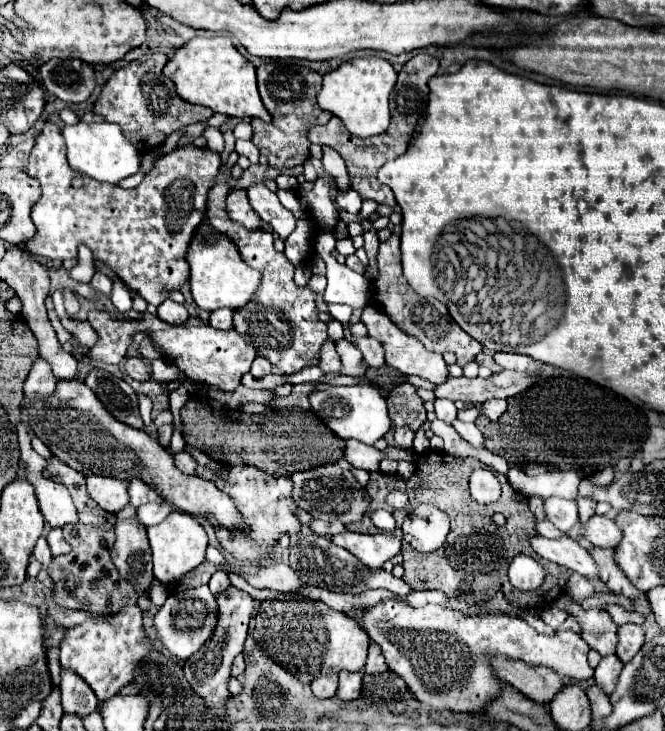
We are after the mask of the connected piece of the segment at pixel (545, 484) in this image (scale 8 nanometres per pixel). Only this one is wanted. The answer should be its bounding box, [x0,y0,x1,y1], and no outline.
[506,468,580,500]

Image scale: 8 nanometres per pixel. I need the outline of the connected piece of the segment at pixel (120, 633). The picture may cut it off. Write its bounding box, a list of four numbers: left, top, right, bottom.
[60,606,146,702]

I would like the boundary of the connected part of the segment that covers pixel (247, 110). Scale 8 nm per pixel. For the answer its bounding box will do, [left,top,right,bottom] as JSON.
[164,36,272,122]

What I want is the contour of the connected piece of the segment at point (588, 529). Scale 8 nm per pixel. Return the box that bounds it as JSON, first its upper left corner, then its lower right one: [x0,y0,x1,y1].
[582,516,622,548]

